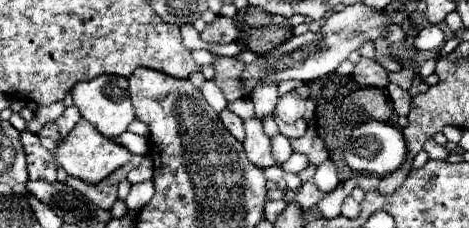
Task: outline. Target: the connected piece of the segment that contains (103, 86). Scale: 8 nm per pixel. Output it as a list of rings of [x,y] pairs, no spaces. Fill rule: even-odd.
[[[103,74],[93,80],[77,82],[71,90],[71,96],[73,96],[73,104],[79,108],[81,116],[85,120],[89,120],[101,134],[105,134],[109,138],[123,134],[127,130],[129,122],[135,120],[135,110],[131,106],[131,98],[129,98],[129,90],[127,90],[127,78],[123,78],[123,76]]]

